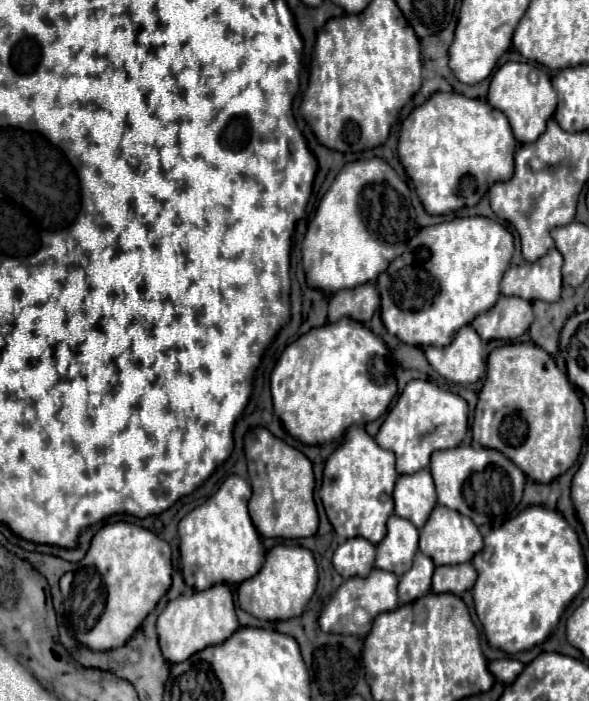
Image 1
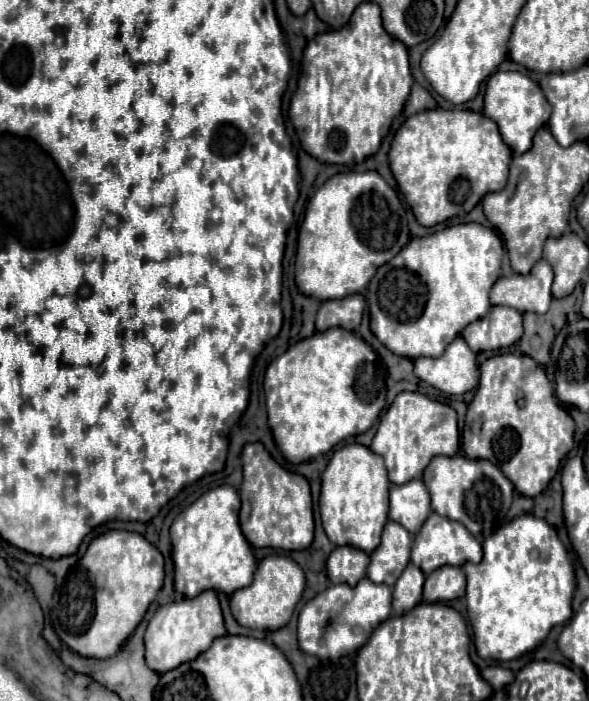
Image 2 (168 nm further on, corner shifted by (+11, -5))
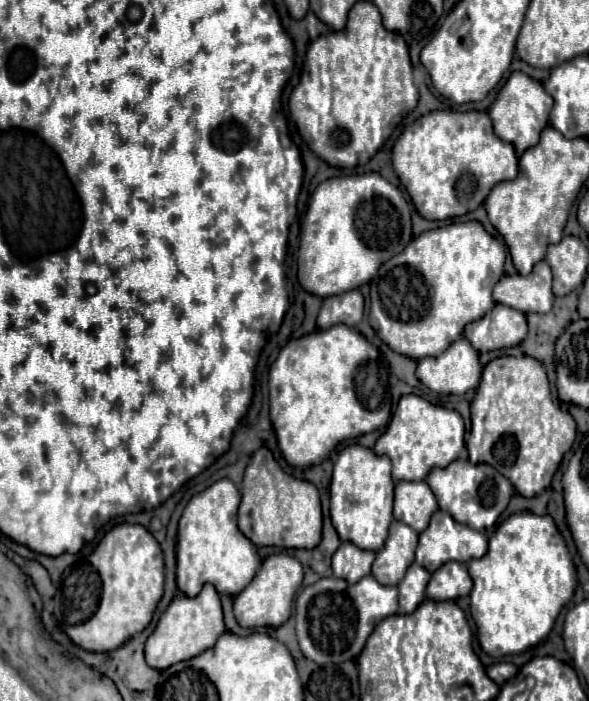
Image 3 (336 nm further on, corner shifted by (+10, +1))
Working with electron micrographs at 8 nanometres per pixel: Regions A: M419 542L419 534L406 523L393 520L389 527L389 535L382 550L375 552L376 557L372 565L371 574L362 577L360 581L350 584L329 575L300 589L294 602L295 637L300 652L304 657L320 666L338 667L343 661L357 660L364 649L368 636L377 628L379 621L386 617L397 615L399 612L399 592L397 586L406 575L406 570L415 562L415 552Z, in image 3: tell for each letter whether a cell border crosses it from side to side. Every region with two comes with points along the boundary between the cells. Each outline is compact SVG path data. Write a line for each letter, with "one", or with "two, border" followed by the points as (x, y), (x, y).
A: two, border (371, 573), (381, 584), (396, 586)

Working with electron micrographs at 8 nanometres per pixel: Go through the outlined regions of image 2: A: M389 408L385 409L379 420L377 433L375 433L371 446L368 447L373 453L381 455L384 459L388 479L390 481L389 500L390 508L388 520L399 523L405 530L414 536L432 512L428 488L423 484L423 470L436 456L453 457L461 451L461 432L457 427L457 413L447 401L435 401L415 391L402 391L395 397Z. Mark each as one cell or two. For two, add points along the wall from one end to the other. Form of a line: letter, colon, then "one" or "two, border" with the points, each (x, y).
A: two, border (421, 478), (411, 478), (406, 482), (400, 484), (393, 483), (391, 485)

